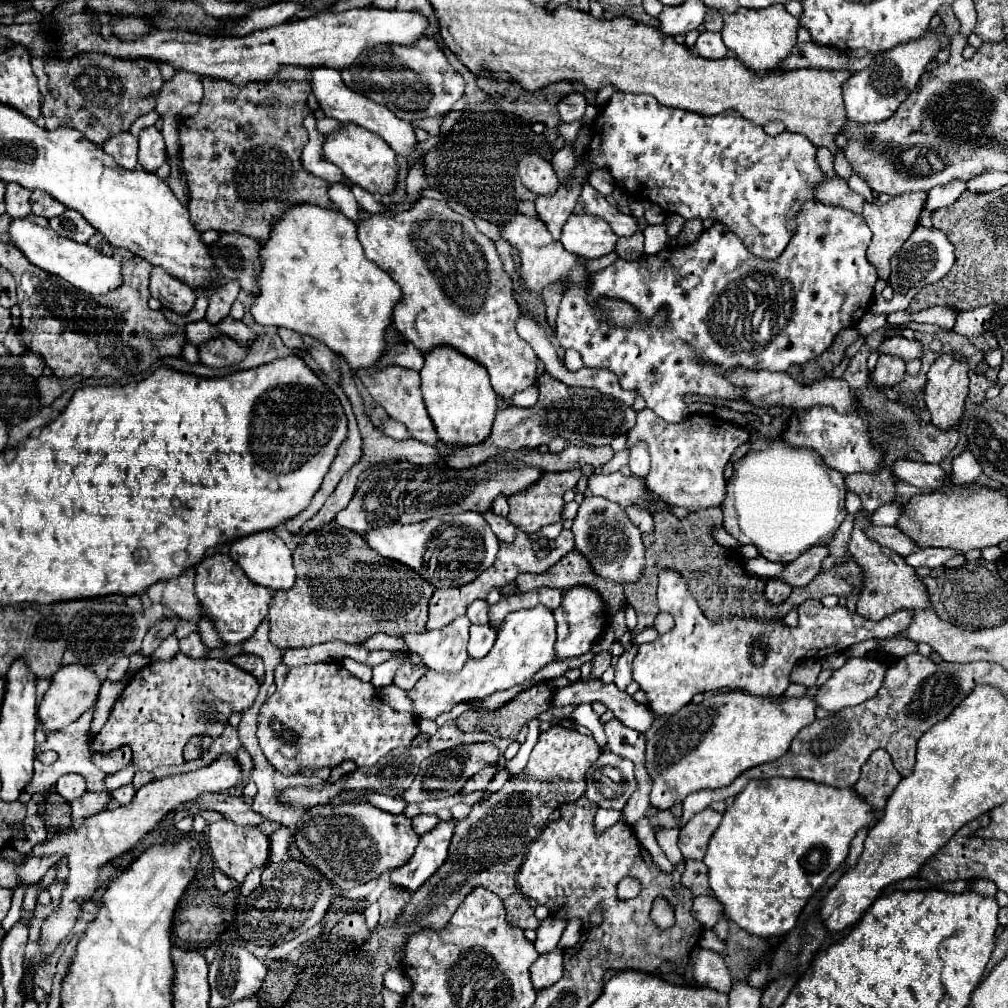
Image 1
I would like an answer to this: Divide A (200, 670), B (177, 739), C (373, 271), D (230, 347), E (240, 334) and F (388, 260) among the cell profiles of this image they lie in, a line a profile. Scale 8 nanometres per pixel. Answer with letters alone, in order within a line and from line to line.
A B
C
D
E
F

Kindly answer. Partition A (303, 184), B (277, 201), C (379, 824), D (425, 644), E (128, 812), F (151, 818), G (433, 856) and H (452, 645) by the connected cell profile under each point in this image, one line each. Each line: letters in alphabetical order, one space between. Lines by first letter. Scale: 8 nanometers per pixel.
A B
C
D H
E F
G

